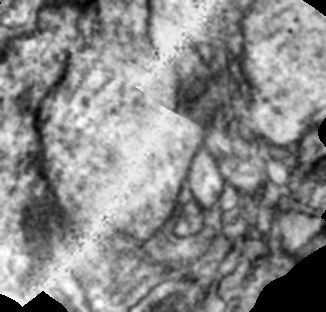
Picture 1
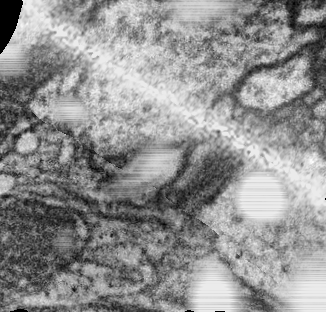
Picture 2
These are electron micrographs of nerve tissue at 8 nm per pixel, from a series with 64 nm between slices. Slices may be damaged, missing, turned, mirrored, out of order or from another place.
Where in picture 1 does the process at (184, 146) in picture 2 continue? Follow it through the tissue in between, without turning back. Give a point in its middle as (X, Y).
(205, 176)

